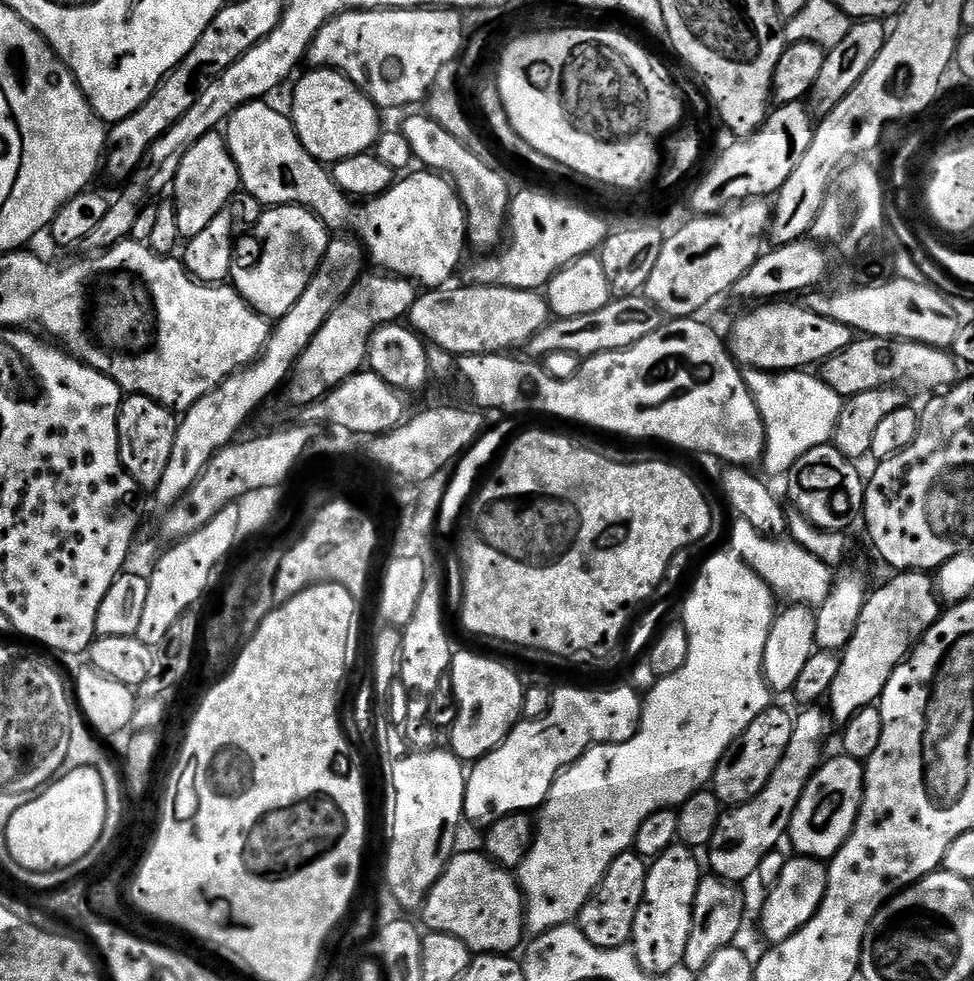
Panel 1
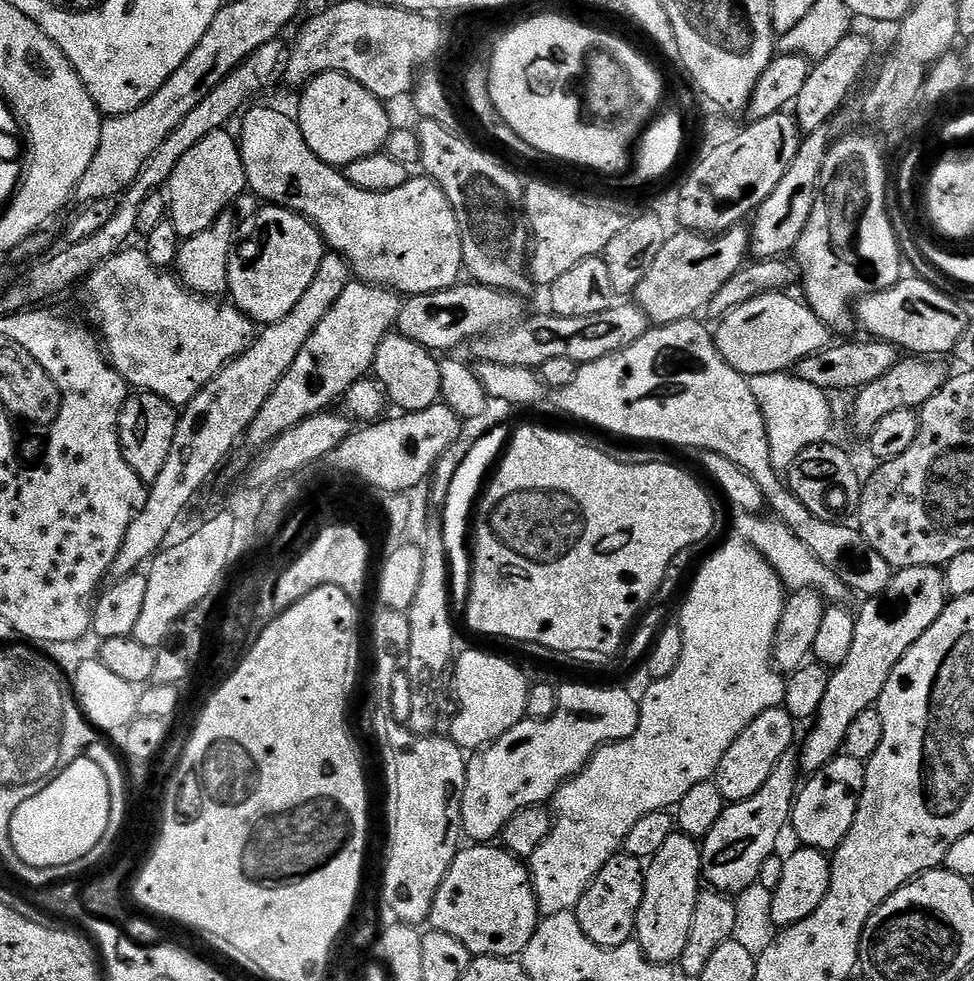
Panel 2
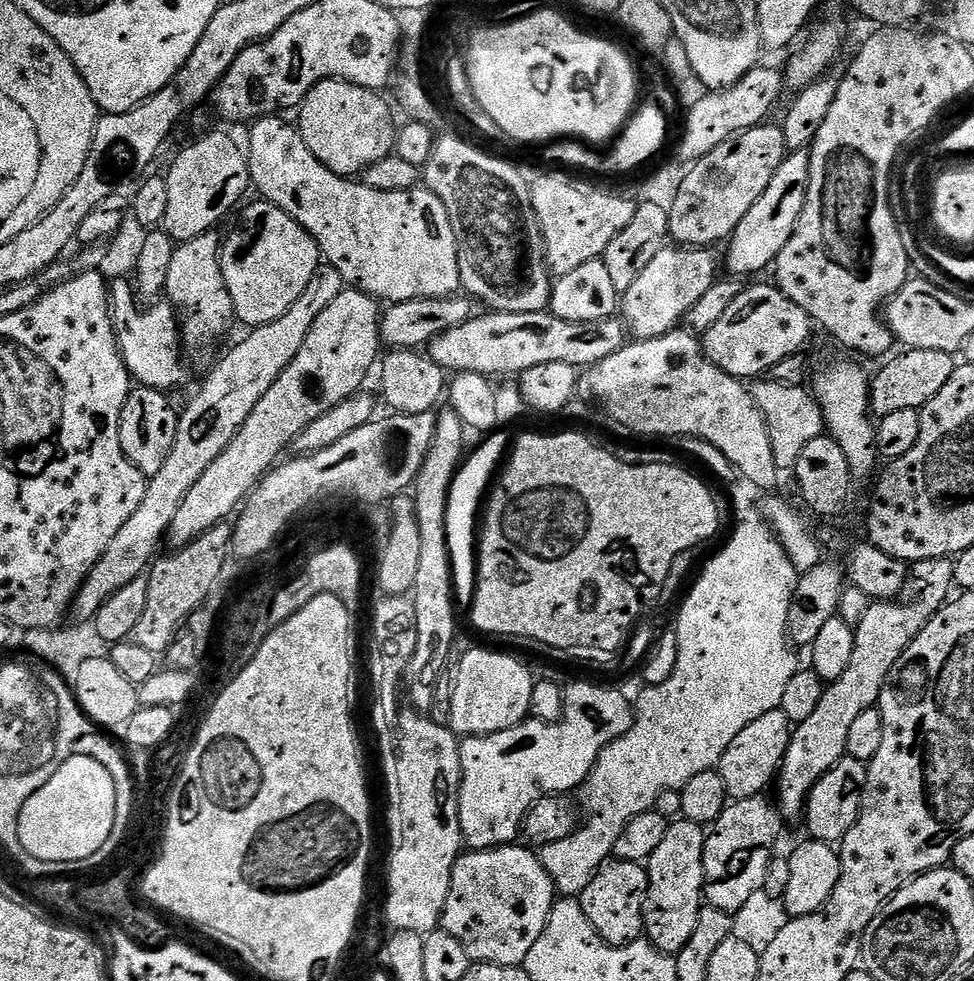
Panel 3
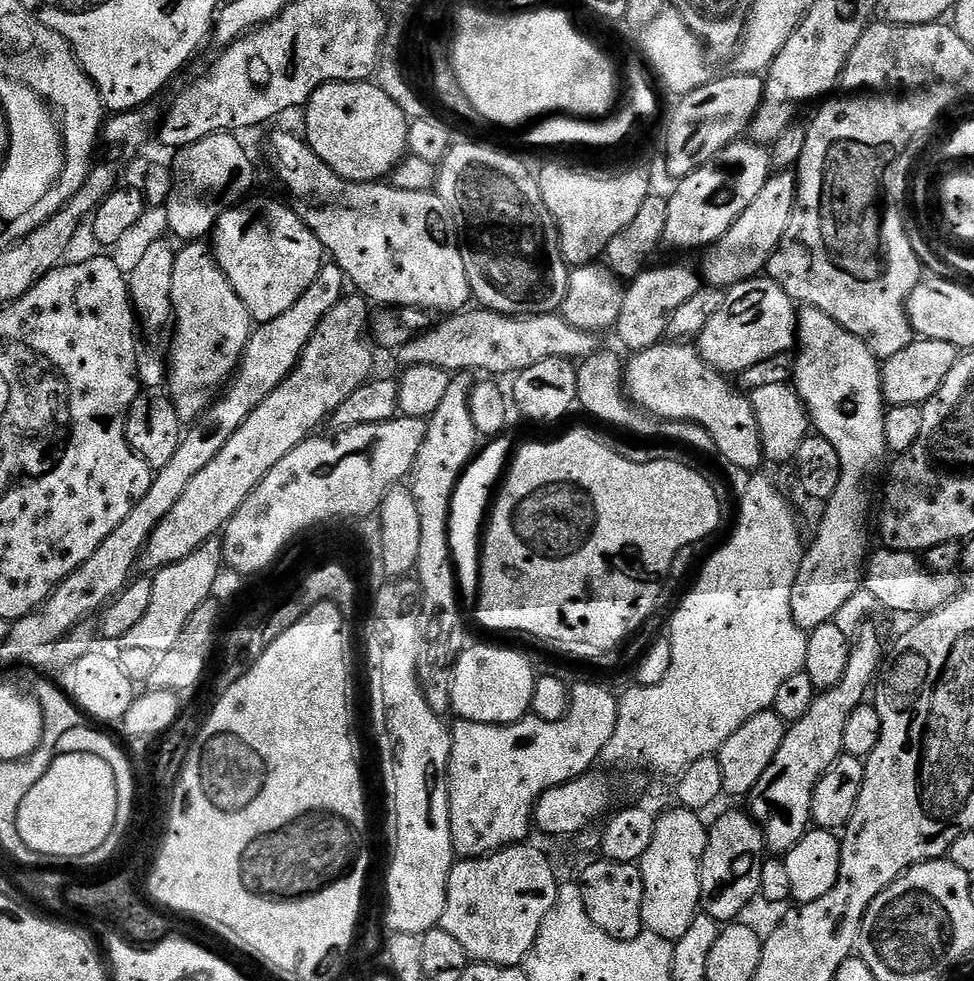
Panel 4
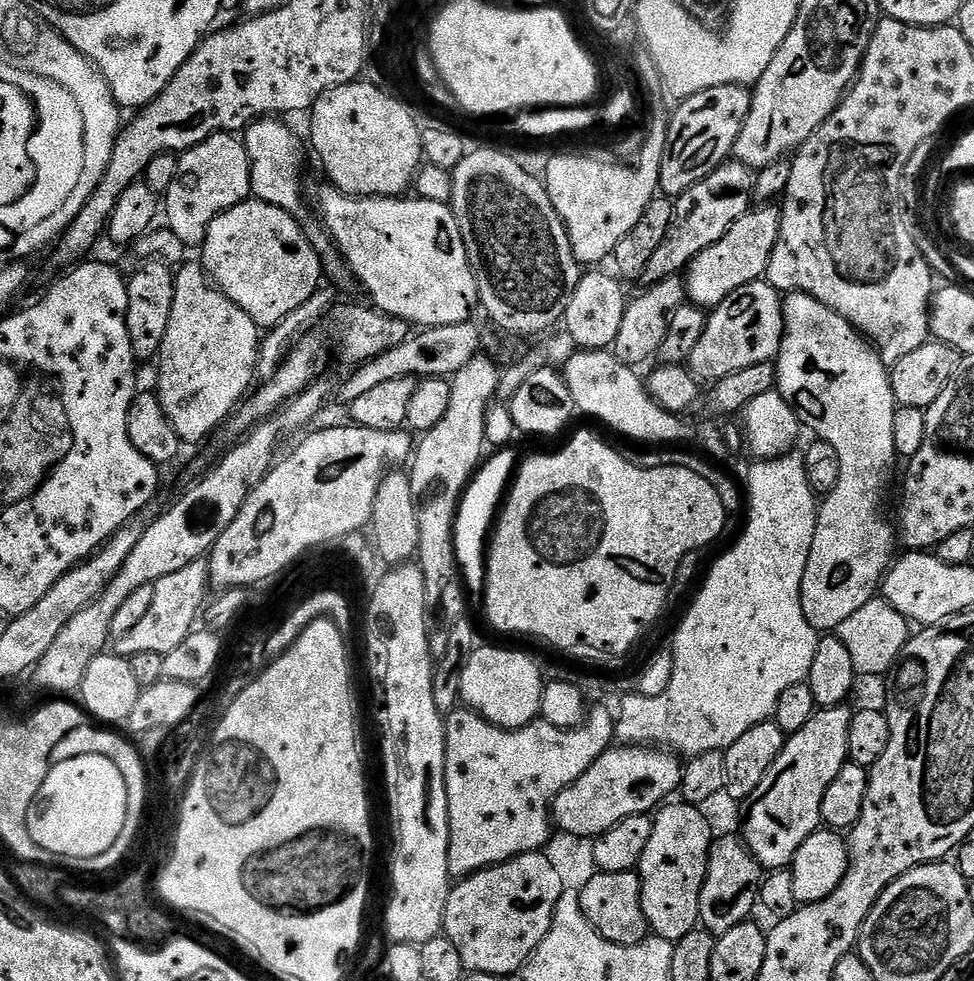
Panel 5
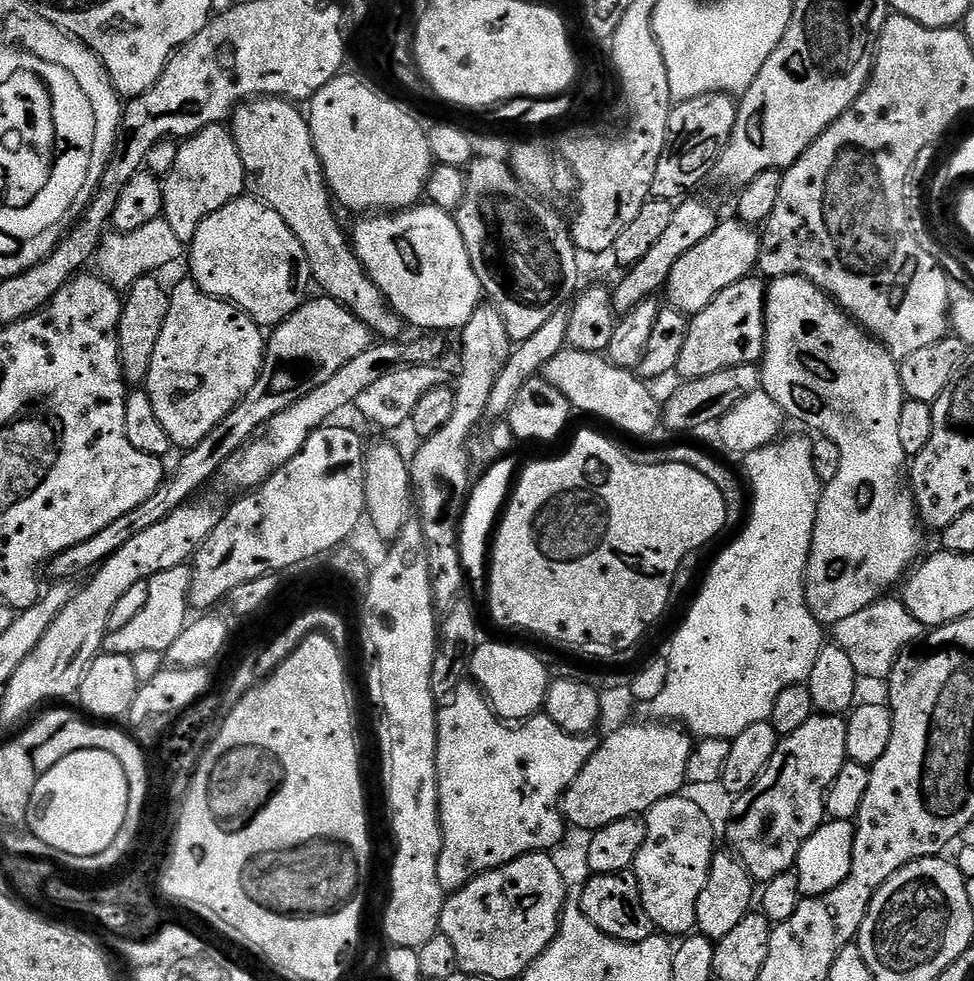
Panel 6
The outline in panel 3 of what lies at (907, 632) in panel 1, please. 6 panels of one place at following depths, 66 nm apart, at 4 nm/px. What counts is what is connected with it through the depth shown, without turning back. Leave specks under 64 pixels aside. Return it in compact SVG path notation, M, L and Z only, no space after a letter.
M946 556L926 558L911 565L910 576L921 584L916 597L905 604L896 600L869 603L860 623L854 628L854 655L850 657L850 666L846 666L846 674L831 681L825 687L822 702L818 702L814 714L810 714L806 722L793 727L792 741L786 750L784 761L780 764L778 779L774 784L774 800L785 821L799 821L803 817L804 805L808 803L812 787L845 756L846 734L850 734L854 718L858 718L862 710L870 710L879 705L880 692L884 689L884 683L894 662L902 658L913 638L932 621L945 604L949 603L956 583L954 559Z

